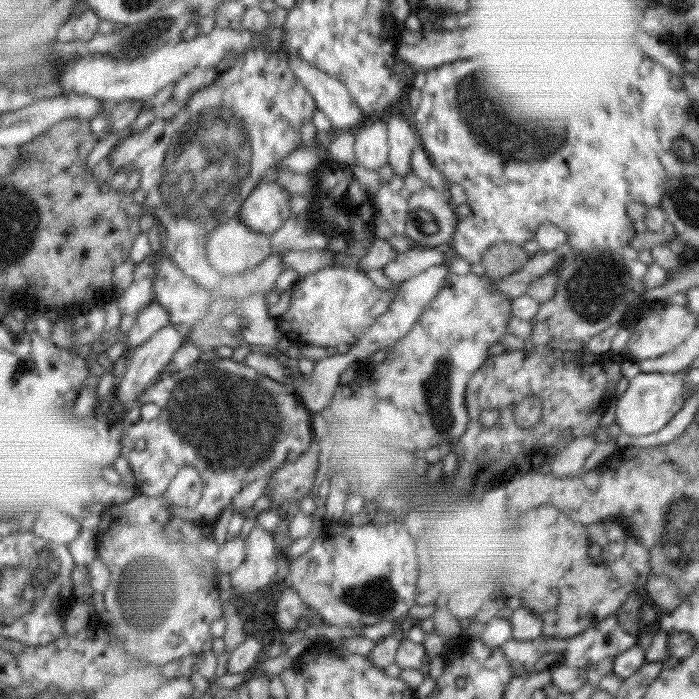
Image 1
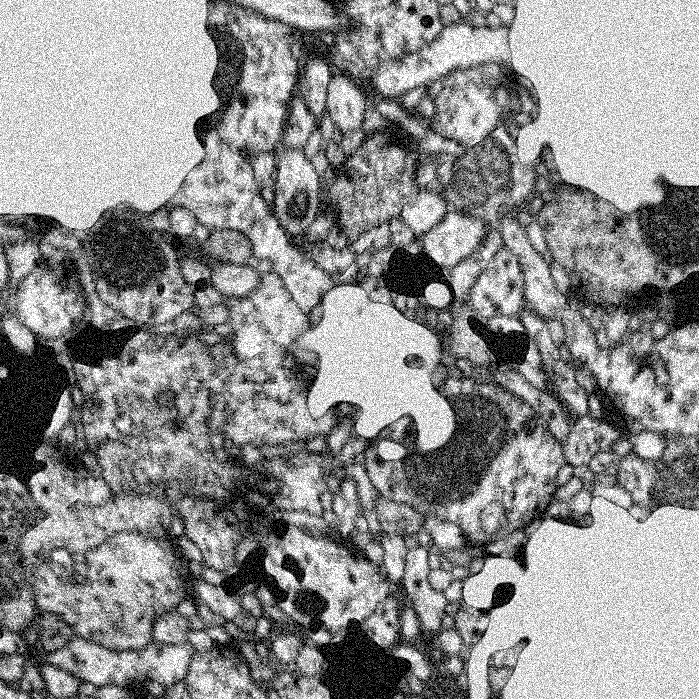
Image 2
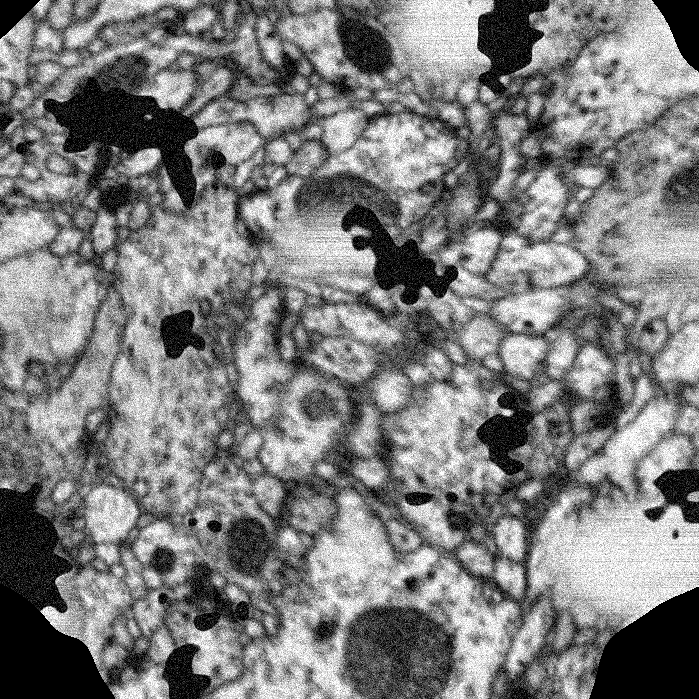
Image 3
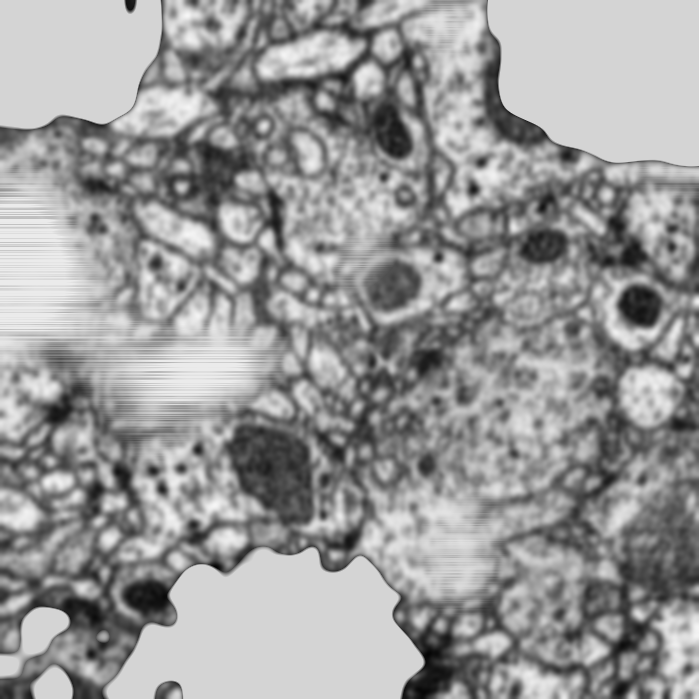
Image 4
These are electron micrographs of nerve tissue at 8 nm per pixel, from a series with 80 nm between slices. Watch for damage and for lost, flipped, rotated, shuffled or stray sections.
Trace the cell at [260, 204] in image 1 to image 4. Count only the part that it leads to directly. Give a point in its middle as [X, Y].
[240, 222]

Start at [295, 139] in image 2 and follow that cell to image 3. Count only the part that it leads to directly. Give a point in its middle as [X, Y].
[479, 561]

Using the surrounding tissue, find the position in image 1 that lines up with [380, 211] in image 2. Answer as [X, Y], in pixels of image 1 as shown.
[335, 234]

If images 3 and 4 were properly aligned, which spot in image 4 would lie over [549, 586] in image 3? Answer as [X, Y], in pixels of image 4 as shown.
[363, 22]

